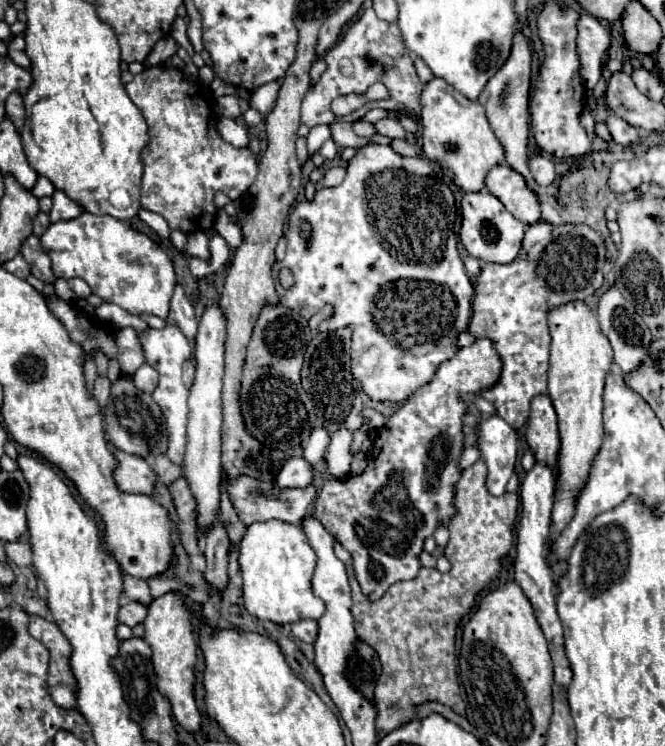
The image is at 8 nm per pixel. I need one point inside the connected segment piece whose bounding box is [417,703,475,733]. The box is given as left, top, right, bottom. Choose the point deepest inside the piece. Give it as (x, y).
(426, 709)

